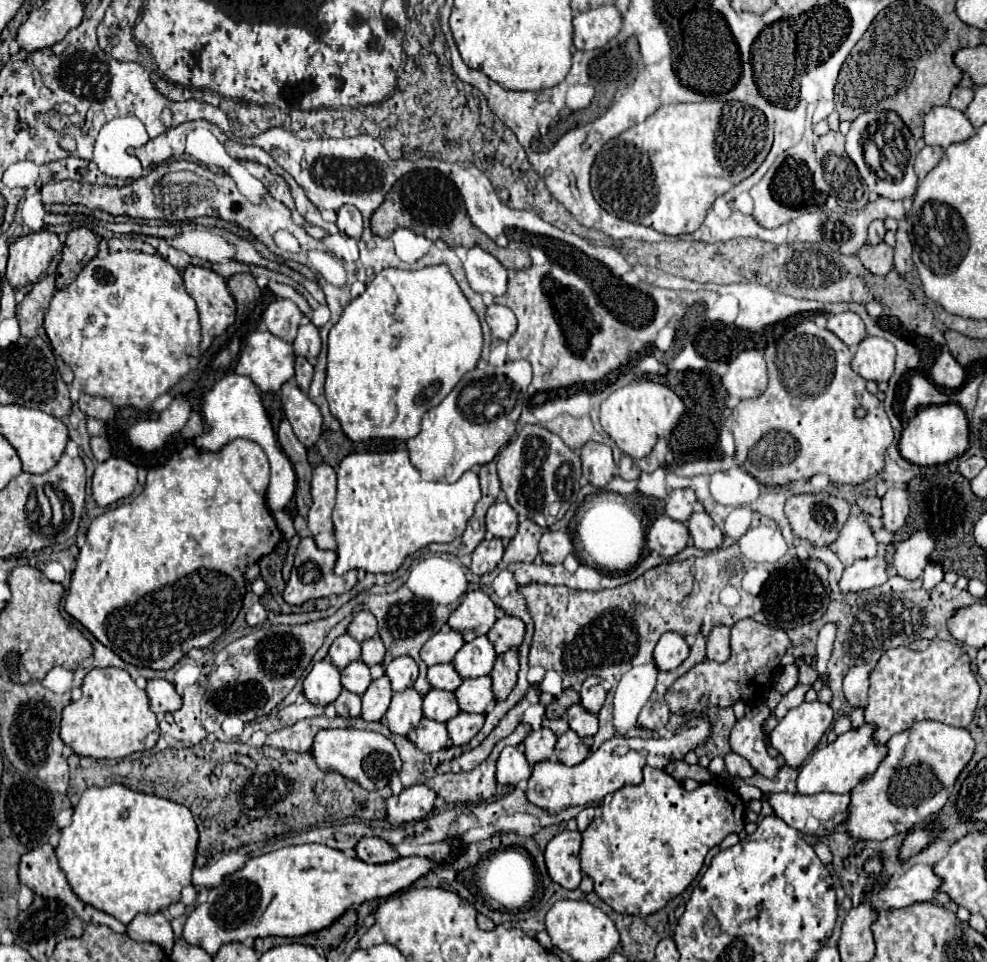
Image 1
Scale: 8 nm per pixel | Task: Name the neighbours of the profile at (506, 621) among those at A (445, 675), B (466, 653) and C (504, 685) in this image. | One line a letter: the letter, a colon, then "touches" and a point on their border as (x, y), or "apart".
A: apart
B: touches (492, 644)
C: touches (507, 650)

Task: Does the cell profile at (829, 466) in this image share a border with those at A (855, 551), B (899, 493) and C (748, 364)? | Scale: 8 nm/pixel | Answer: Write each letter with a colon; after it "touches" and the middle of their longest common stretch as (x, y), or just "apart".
A: apart
B: apart
C: touches (756, 397)

